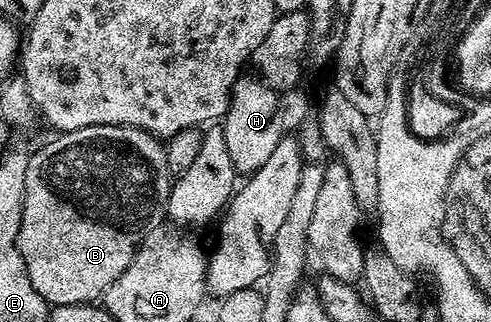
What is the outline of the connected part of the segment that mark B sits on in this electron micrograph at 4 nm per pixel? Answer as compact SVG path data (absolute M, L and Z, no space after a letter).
M101 125L100 127L80 127L80 131L68 131L51 136L51 141L43 149L33 150L28 163L28 175L24 175L24 215L20 219L18 232L18 253L22 256L28 279L32 279L32 287L40 291L47 306L84 305L94 303L101 298L110 286L128 267L134 258L134 253L142 244L146 234L155 228L158 220L163 220L166 212L166 200L170 194L172 174L168 167L166 150L163 142L154 134L140 127L127 125Z

